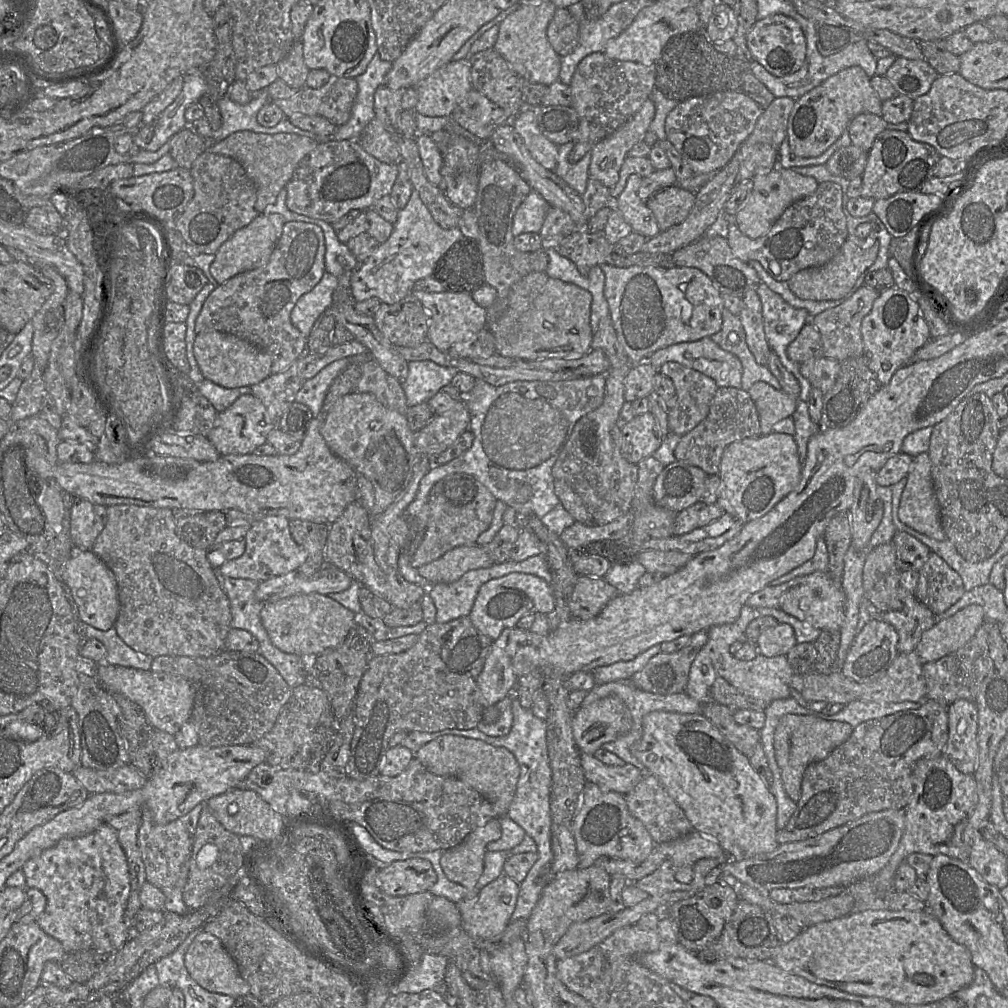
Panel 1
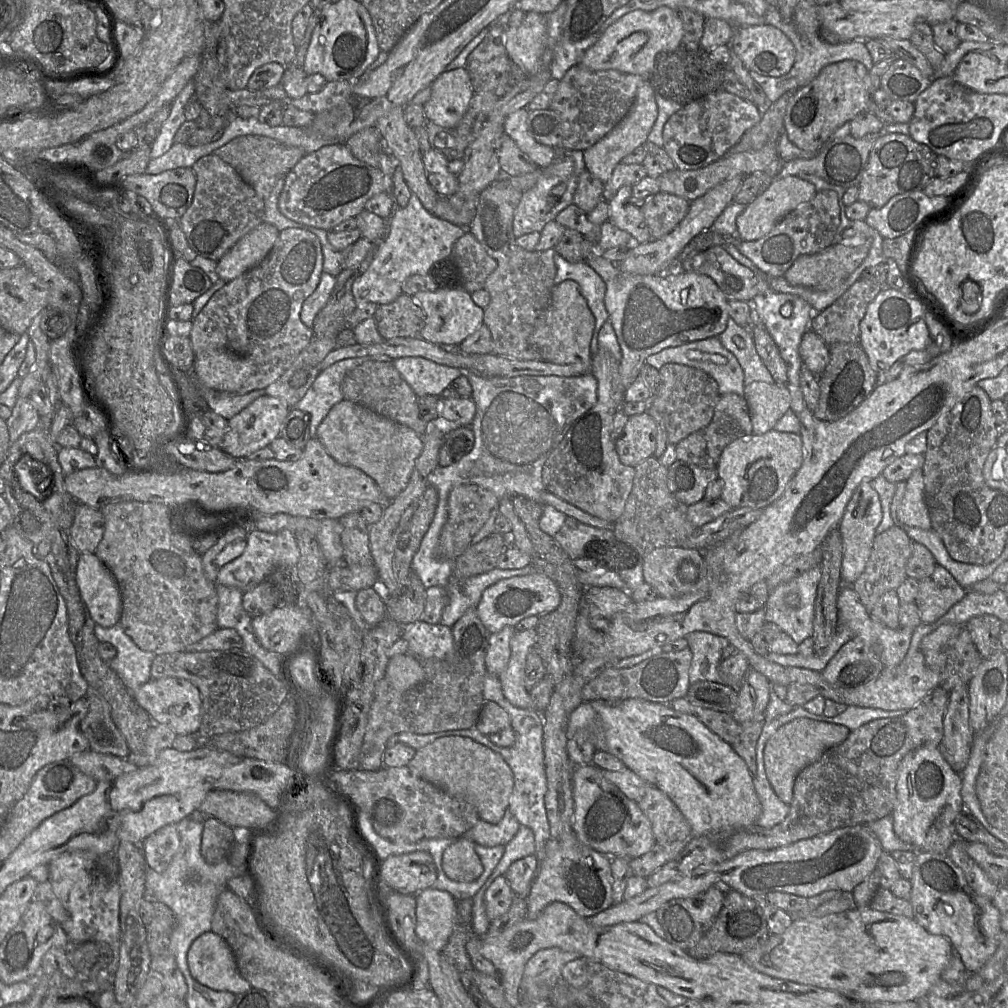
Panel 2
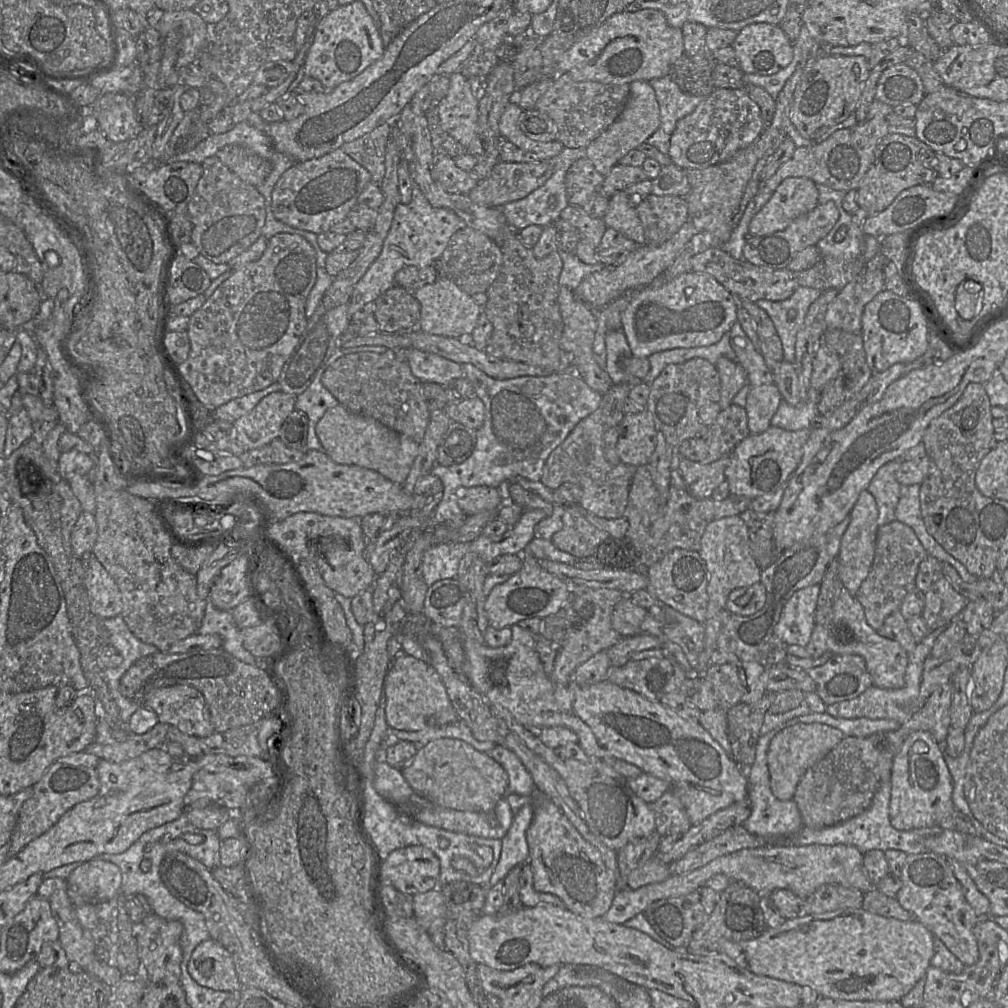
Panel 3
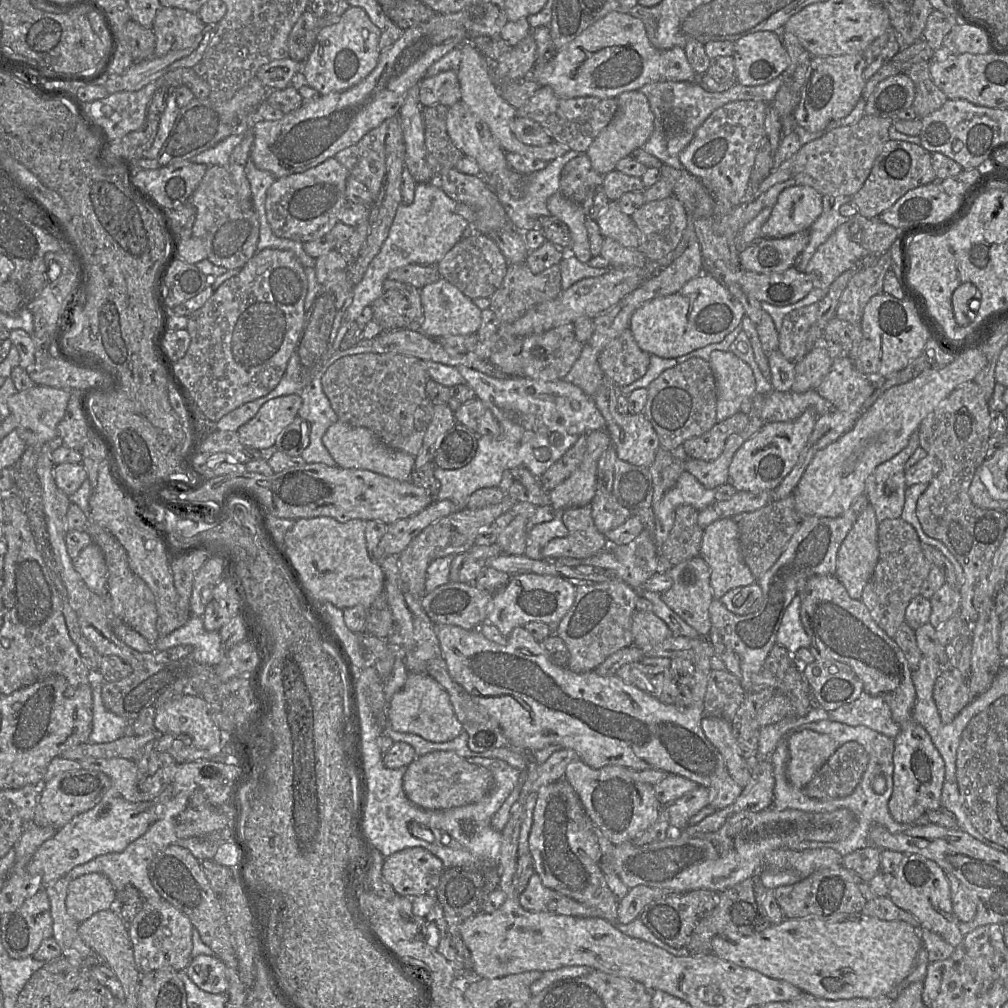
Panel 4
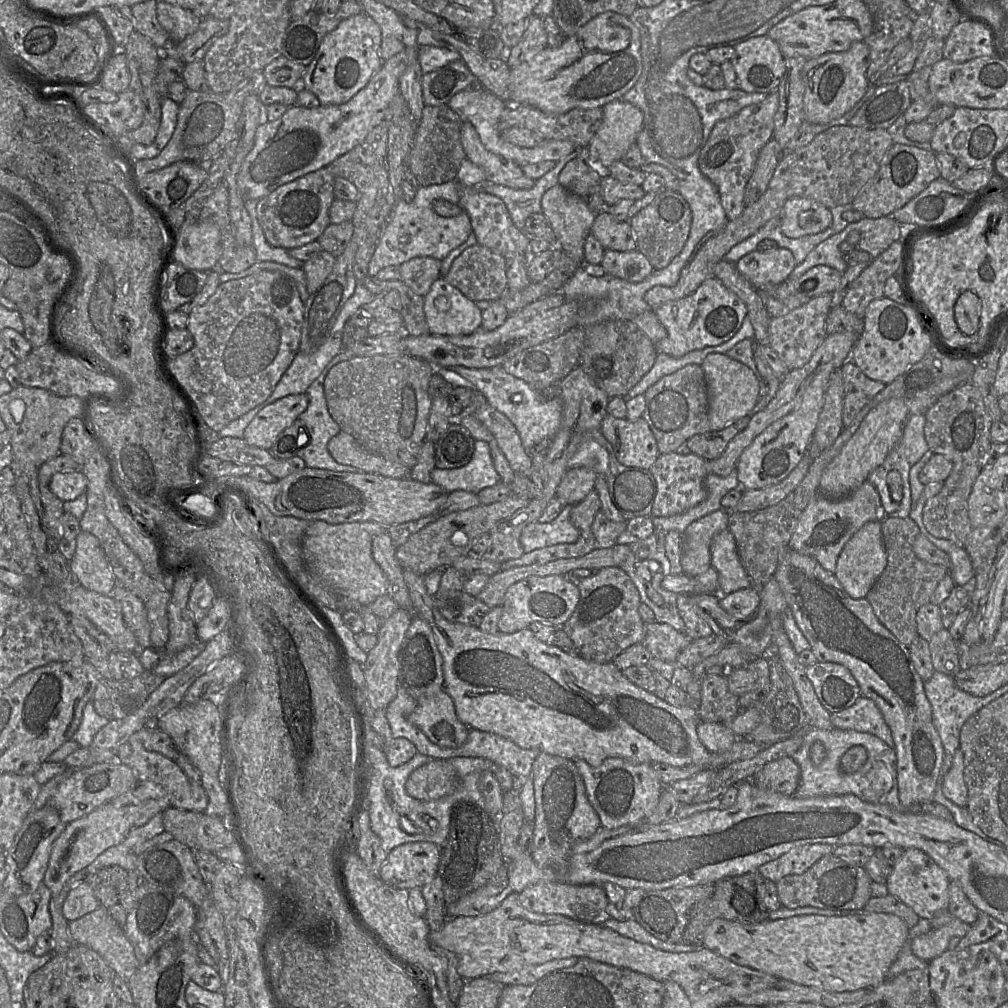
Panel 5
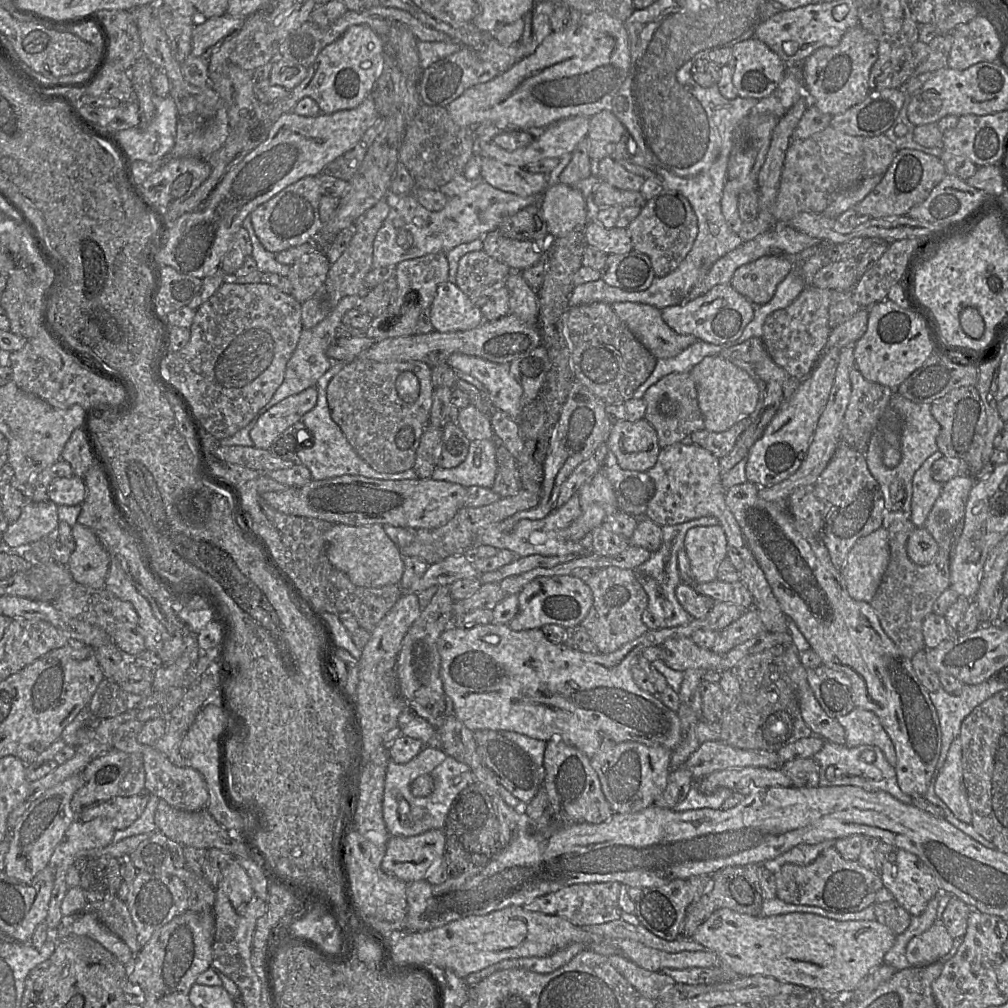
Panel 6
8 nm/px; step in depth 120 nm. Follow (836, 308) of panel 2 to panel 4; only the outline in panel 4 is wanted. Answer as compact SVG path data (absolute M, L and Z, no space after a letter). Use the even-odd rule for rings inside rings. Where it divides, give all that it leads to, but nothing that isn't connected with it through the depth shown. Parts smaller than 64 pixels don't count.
M888 251L879 256L874 266L857 271L840 297L835 317L860 324L867 303L874 295L883 293L884 277L891 268L892 258Z

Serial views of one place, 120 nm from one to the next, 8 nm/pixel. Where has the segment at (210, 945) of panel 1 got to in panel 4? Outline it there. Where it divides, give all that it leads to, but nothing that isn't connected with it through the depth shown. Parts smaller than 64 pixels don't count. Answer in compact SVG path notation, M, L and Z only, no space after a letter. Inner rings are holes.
M198 955L191 959L186 972L202 990L214 994L226 994L229 988L227 966L216 955Z

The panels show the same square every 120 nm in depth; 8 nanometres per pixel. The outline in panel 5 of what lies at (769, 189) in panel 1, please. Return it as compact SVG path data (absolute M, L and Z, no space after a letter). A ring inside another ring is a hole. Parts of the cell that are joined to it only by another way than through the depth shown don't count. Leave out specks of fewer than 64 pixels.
M792 197L785 202L780 219L782 233L799 238L826 230L832 223L832 214L812 199Z

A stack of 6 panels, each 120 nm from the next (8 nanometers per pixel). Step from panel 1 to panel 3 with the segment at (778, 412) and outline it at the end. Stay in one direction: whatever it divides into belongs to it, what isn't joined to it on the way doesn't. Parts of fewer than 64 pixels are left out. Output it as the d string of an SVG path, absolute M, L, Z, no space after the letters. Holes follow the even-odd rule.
M774 383L750 388L745 406L750 434L763 433L771 426L781 400L782 395Z

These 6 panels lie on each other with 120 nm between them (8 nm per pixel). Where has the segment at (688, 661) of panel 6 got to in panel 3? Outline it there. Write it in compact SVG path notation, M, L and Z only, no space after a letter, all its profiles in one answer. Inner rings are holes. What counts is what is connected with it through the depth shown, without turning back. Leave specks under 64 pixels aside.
M624 594L614 607L611 619L612 627L623 637L637 635L641 633L640 625L648 612L646 608L633 602L629 594Z

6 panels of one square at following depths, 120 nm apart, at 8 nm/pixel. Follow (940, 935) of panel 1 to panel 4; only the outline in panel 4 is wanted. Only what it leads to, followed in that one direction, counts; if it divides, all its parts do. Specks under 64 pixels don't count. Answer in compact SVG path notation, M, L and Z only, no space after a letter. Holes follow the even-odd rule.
M840 913L784 919L749 936L721 933L711 940L712 953L738 966L786 981L801 991L828 1000L876 998L887 995L911 972L923 946L920 931L905 921L887 921L863 913Z

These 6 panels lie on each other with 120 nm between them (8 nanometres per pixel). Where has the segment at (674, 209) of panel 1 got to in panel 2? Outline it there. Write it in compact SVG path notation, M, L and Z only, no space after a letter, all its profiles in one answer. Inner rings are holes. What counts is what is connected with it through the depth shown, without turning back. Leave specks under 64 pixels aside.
M659 191L637 203L643 212L652 239L660 239L675 229L686 217L691 201Z

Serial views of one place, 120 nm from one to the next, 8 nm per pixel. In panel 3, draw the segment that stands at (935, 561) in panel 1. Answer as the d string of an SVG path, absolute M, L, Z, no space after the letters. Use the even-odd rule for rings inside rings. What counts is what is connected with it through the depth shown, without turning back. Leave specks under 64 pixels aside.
M943 575L925 592L922 617L931 630L948 626L960 617L968 600L958 593Z

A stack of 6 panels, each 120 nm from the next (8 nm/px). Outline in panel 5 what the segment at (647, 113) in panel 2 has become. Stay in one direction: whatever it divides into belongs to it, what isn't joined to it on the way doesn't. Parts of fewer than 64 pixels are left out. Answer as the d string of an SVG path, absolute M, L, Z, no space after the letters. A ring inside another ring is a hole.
M622 98L604 105L602 123L588 145L592 163L599 169L606 170L613 162L621 160L629 147L636 143L636 138L643 126L643 112L635 105Z

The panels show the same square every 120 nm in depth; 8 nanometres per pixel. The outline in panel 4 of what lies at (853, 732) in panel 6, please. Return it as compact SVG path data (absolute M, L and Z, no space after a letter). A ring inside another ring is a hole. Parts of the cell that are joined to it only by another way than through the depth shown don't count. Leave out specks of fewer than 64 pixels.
M865 691L855 701L829 711L828 719L849 726L866 726L892 739L899 733L887 703Z

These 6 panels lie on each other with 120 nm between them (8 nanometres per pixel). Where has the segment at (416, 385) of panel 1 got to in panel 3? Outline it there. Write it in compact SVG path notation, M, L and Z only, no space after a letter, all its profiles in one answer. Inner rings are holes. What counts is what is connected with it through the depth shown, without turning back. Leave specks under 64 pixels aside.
M417 349L407 350L411 372L421 383L447 386L451 381L463 377L463 369L460 364Z

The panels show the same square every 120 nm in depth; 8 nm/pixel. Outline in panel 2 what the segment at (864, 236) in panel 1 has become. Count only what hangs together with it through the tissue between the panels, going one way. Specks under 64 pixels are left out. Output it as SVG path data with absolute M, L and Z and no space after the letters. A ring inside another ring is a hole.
M870 239L863 245L833 244L815 254L799 256L784 277L793 286L827 291L841 285L864 261L870 249Z

